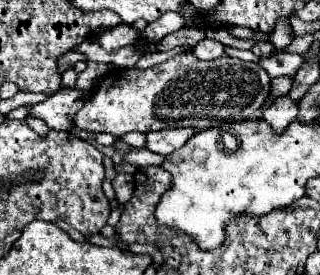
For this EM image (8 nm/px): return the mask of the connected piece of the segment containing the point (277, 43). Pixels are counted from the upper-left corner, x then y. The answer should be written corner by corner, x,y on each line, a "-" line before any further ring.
280,18
276,22
274,31
269,35
270,42
278,50
282,50
292,42
292,27
289,18

